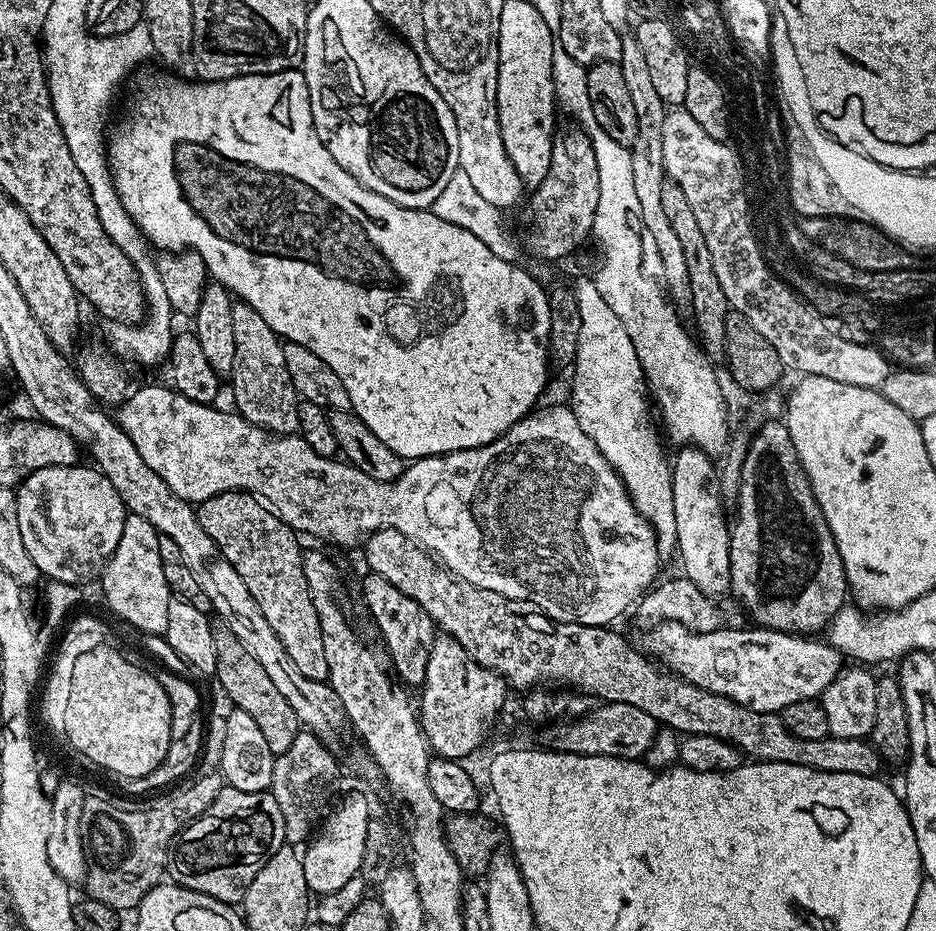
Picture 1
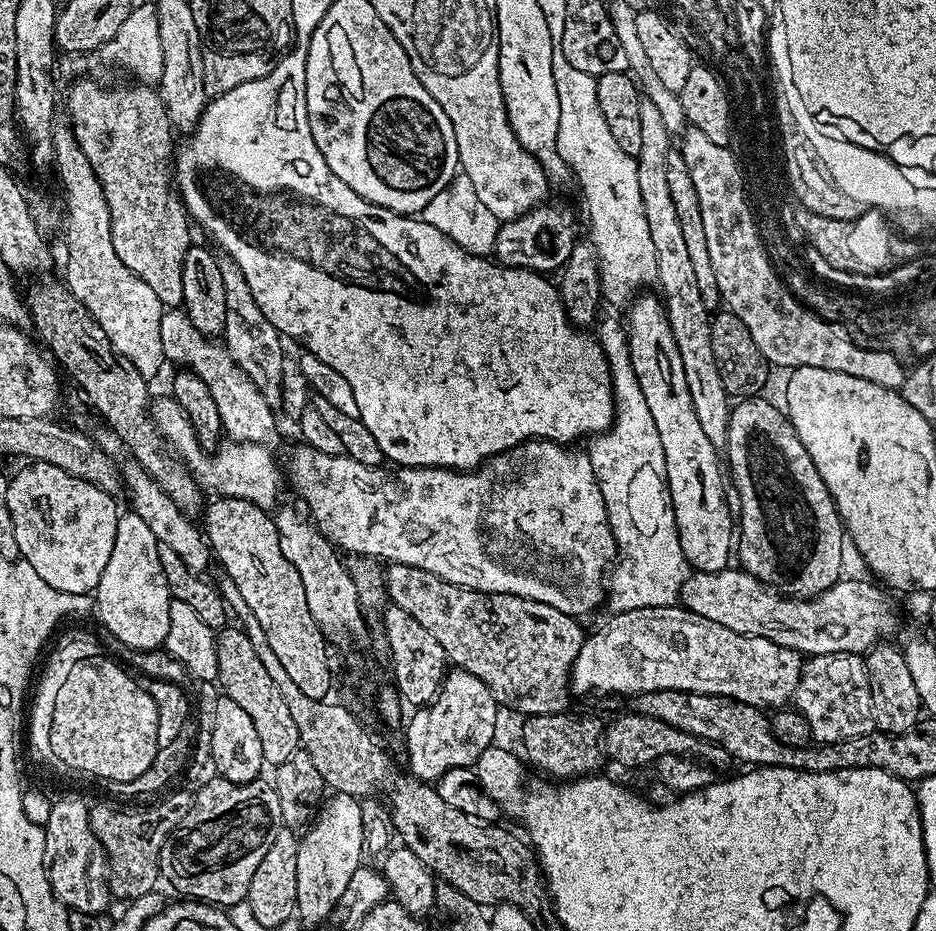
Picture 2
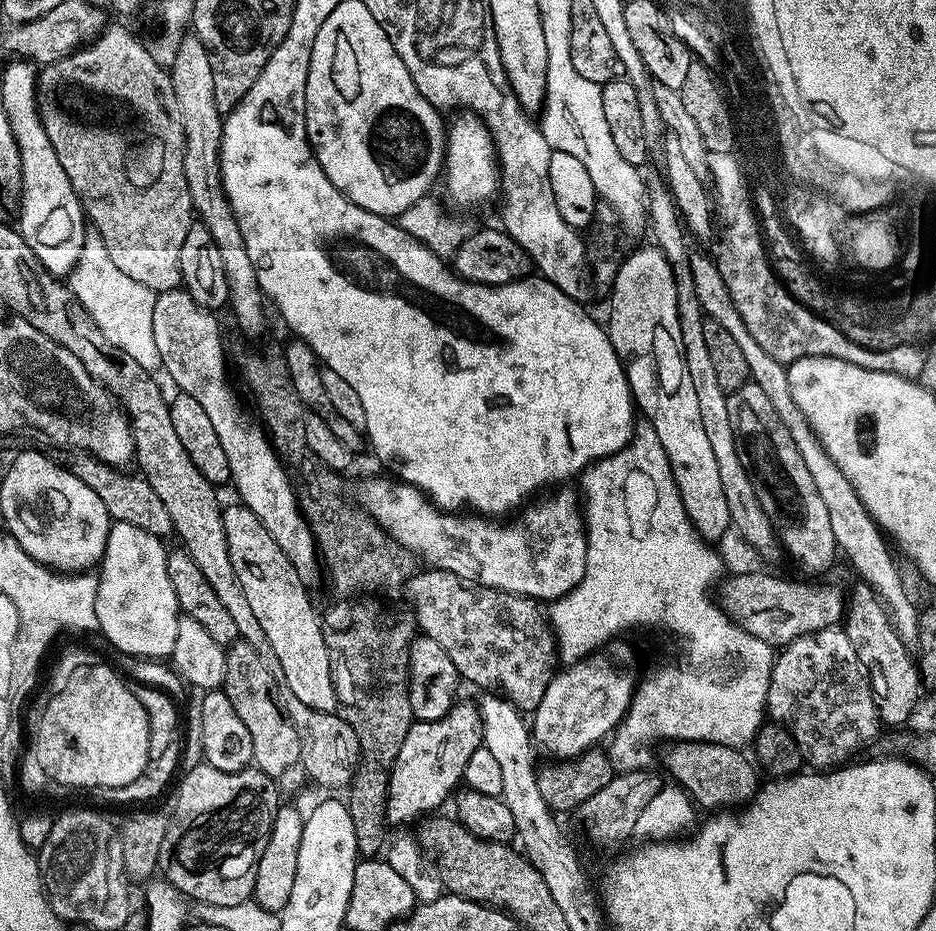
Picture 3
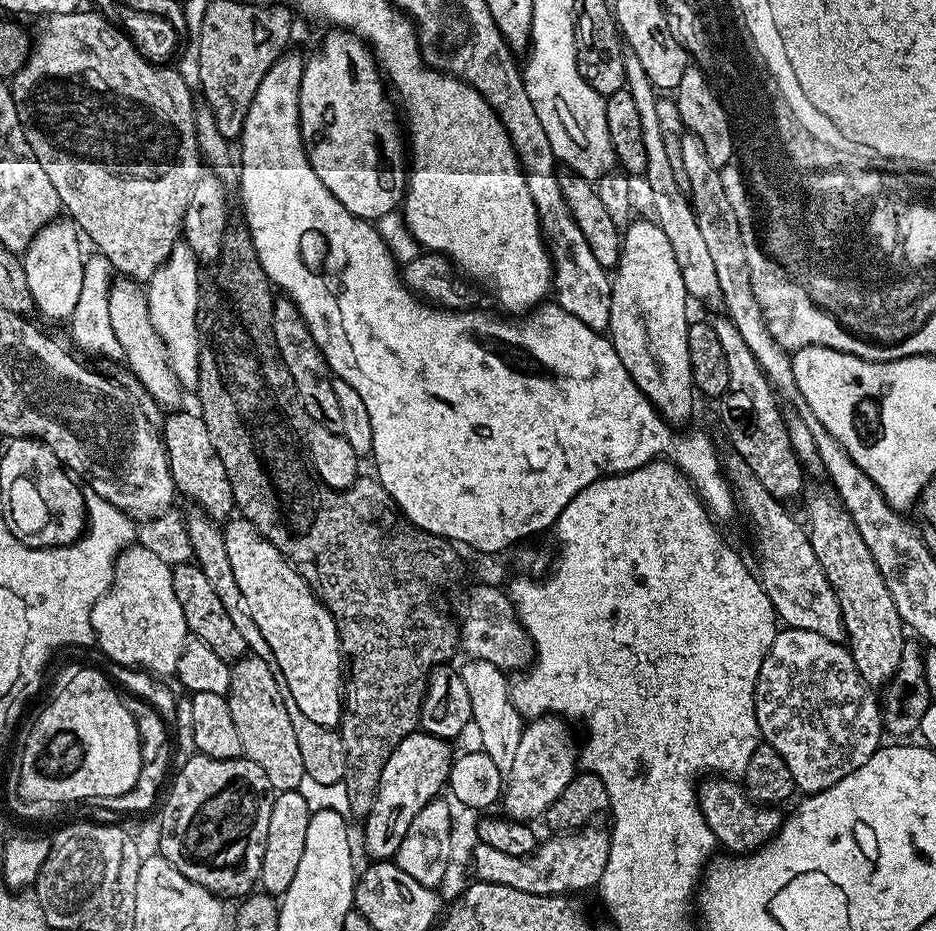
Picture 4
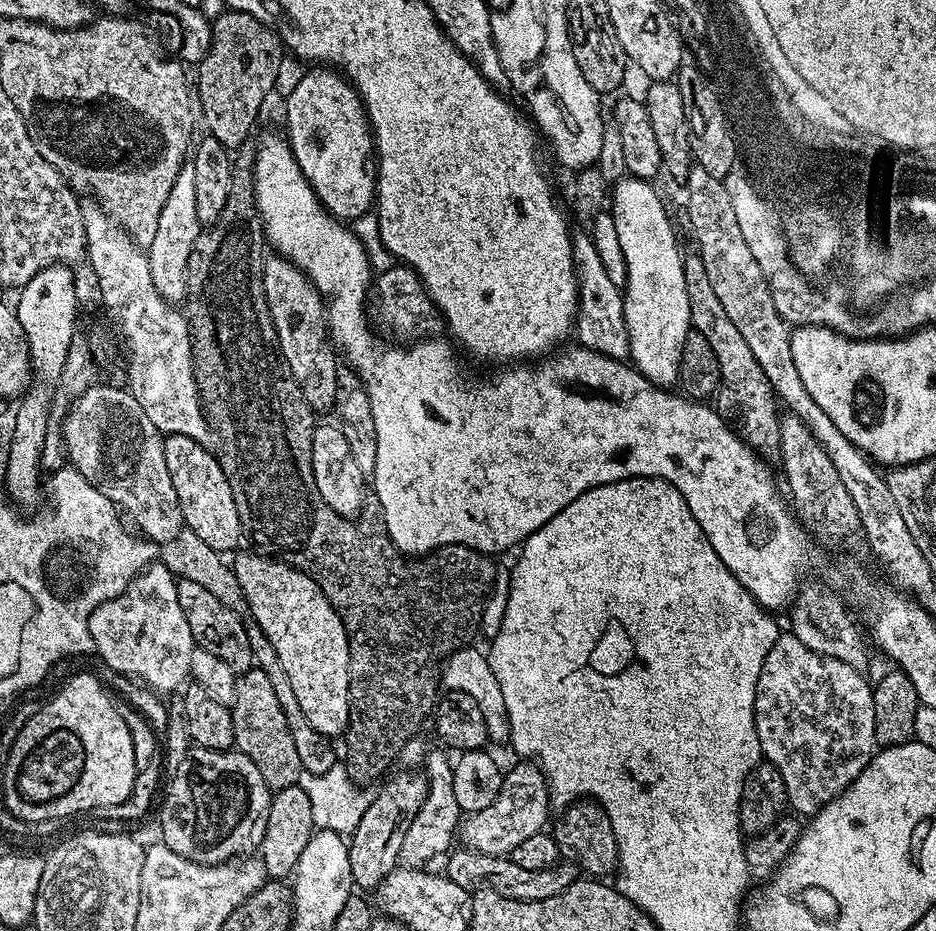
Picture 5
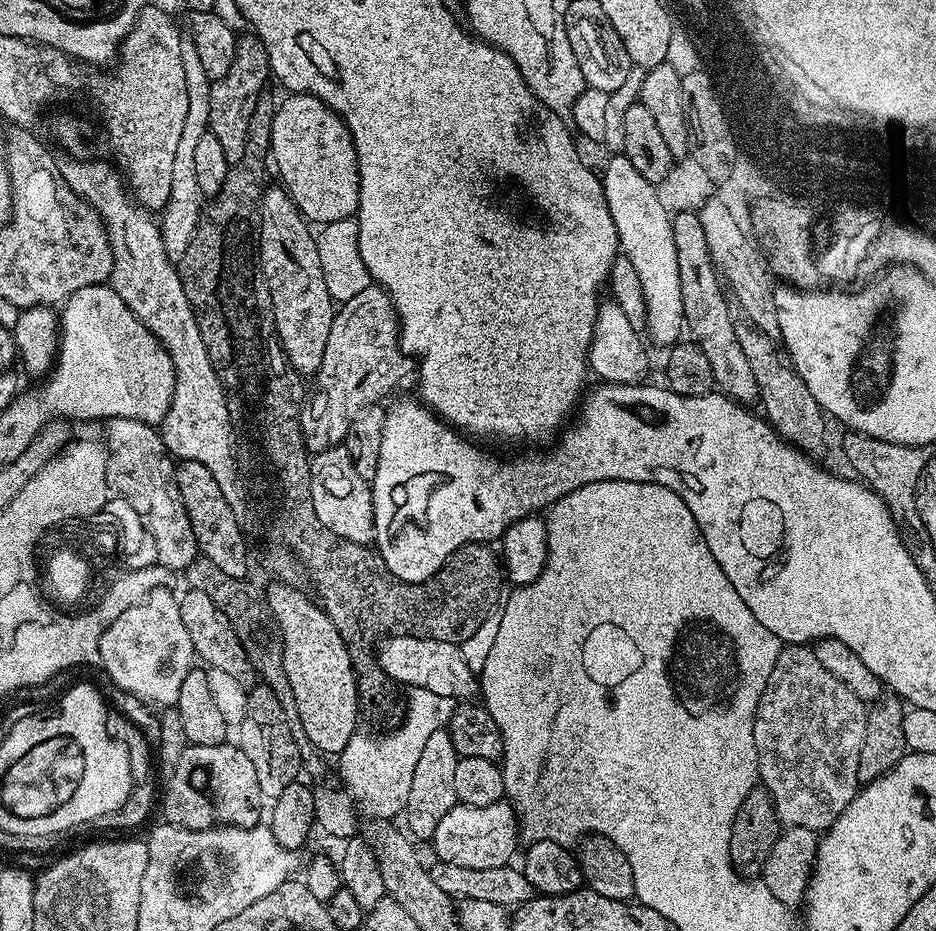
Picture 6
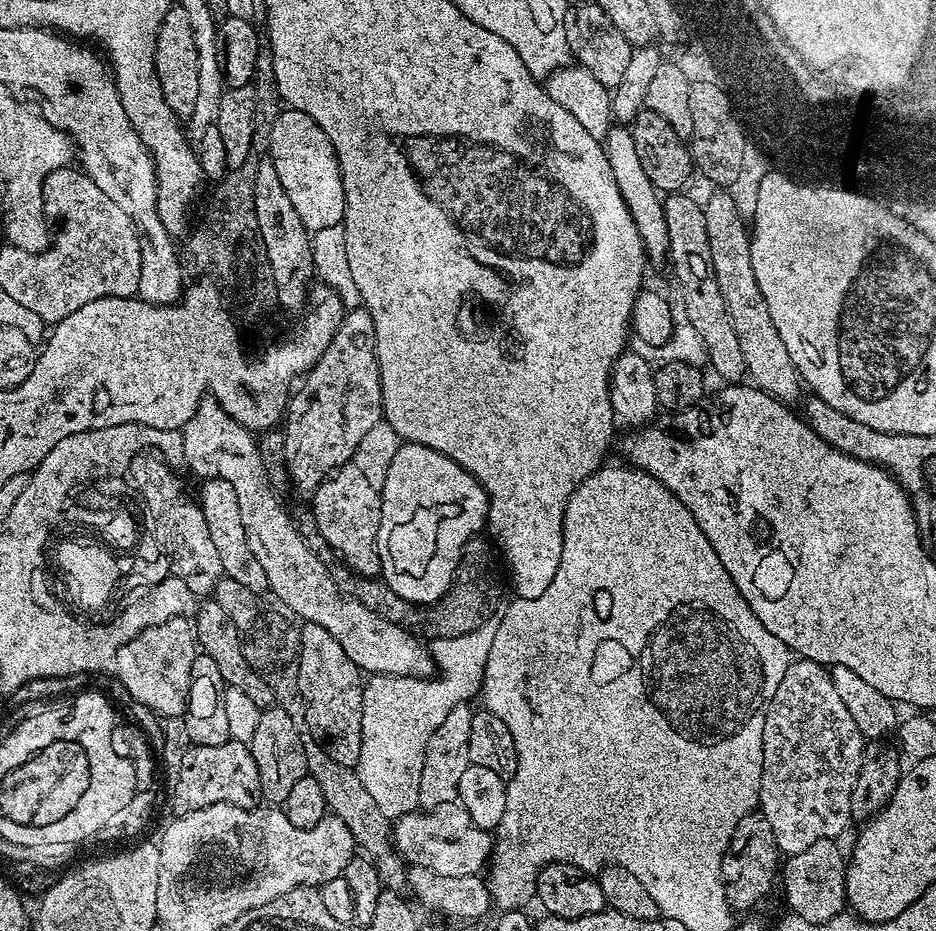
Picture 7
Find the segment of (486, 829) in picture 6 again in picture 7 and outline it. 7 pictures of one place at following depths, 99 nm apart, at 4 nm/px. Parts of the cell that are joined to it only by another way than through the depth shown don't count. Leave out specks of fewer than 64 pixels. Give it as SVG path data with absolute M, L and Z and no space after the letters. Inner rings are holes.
M458 802L406 813L395 821L390 840L409 865L434 870L434 874L450 878L477 875L487 865L494 843L485 829L470 823L466 810Z

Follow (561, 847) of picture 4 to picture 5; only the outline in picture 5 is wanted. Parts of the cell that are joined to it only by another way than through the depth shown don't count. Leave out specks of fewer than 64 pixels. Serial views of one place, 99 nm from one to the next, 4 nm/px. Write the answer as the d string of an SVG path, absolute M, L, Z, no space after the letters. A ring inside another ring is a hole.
M463 846L457 847L447 857L447 860L446 875L454 882L458 882L458 886L462 886L466 891L473 893L478 890L494 890L494 894L502 894L502 898L514 898L515 900L554 898L554 894L566 890L566 886L570 886L578 879L578 869L574 864L560 862L556 867L546 870L526 870L508 856L482 854Z

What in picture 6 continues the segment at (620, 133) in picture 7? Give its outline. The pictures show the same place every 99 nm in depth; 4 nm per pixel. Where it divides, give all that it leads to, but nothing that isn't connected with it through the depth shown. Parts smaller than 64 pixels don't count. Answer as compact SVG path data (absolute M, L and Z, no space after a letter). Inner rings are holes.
M622 154L607 157L608 169L602 172L602 183L606 202L610 210L610 218L614 218L614 226L618 230L620 252L638 269L638 279L642 282L642 294L646 294L646 336L656 344L671 346L681 339L680 331L686 328L684 311L682 310L682 278L678 278L678 254L674 250L674 230L672 216L658 202L656 185L646 182L634 166L630 166L630 158Z

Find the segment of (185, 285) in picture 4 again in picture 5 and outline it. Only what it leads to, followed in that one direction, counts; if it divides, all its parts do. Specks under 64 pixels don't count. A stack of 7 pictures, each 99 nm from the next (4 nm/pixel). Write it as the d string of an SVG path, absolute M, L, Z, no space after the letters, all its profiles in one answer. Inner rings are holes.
M190 160L180 167L174 187L162 206L161 217L158 218L157 233L150 247L146 250L150 262L150 274L153 275L154 286L158 294L173 302L183 301L187 297L185 274L189 266L190 250L200 237L202 225L198 222L198 210L195 209L194 168Z

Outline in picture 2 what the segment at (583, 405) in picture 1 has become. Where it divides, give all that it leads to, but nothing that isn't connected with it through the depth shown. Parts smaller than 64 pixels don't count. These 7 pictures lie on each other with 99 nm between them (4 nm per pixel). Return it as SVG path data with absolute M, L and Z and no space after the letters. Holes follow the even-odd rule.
M612 316L602 320L598 324L598 339L608 359L614 419L607 430L587 441L586 451L594 466L598 490L602 490L608 527L612 529L616 547L622 553L606 580L606 604L612 607L613 613L676 604L690 565L682 554L678 538L662 438L658 434L658 426L654 426L650 406L646 406L642 386L638 386L638 374L634 374L634 366L630 362L625 325L621 321L619 324Z

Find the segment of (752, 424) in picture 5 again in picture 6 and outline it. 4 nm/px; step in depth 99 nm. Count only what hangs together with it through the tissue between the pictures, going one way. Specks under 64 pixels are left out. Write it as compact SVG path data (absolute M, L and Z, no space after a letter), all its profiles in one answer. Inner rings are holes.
M695 211L680 212L672 216L672 229L674 250L678 254L678 278L682 278L682 310L687 331L692 331L691 339L700 345L702 354L706 354L706 359L710 361L715 387L723 395L745 406L755 405L760 395L760 387L758 382L754 382L750 362L738 342L737 321L732 320L732 312L728 309L730 300L711 260L702 222Z

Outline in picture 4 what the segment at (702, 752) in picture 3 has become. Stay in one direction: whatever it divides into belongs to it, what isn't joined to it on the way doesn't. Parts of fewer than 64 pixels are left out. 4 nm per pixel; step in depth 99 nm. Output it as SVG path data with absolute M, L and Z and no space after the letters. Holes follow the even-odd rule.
M712 774L700 780L698 799L710 830L716 835L717 841L723 847L725 844L728 847L725 849L732 854L751 854L756 849L763 848L779 832L786 819L785 813L780 813L779 807L768 806L761 810L748 795L743 783L723 774Z

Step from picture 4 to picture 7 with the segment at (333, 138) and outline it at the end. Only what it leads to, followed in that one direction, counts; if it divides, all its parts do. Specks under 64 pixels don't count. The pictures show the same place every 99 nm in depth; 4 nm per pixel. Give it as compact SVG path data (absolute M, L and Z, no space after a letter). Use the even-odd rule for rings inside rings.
M285 107L273 122L266 156L272 160L287 197L296 205L298 218L306 229L311 227L310 210L319 227L334 227L344 218L344 187L338 158L330 138L310 114Z

